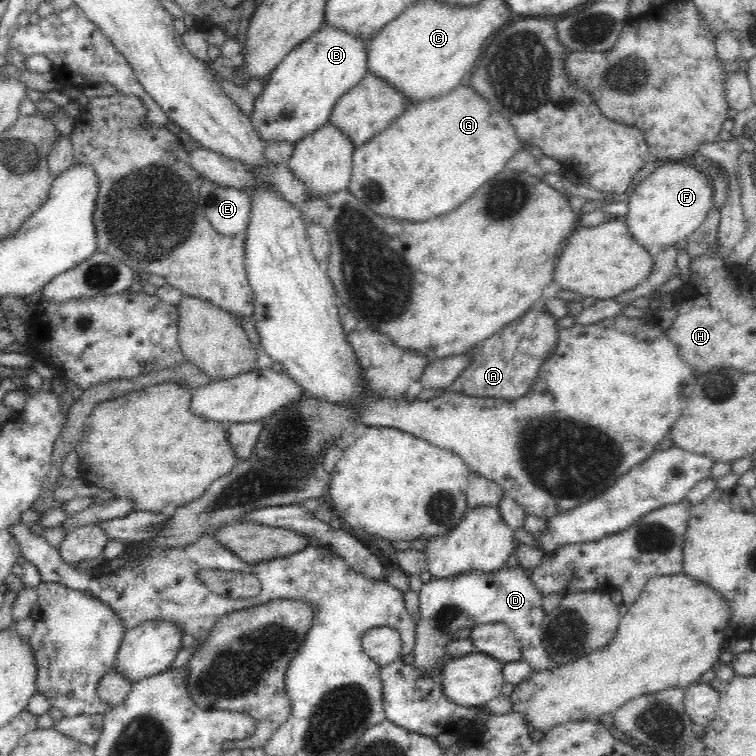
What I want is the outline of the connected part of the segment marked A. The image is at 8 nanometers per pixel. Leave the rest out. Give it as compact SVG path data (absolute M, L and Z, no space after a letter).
M538 306L507 324L468 352L470 364L451 386L452 391L468 396L496 397L514 400L524 396L536 382L538 370L548 359L558 340L557 318Z

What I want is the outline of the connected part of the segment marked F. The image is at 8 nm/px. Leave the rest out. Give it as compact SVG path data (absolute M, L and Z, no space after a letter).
M667 161L664 166L655 168L642 184L636 185L634 191L626 198L626 202L628 213L624 216L624 222L632 239L651 252L661 251L686 241L701 227L712 208L712 180L706 177L704 171L700 171L700 167L696 168L690 162Z

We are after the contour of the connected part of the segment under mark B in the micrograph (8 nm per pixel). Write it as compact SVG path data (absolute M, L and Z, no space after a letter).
M322 26L312 36L289 52L269 74L263 85L256 88L250 120L263 143L296 144L305 136L328 123L332 106L340 96L356 86L366 74L366 44L368 40L354 37L334 27Z

